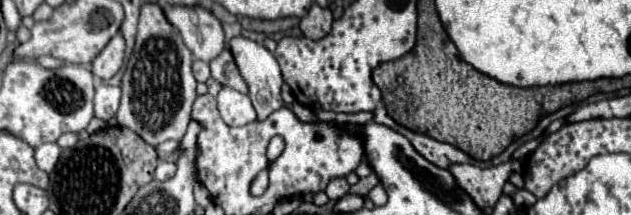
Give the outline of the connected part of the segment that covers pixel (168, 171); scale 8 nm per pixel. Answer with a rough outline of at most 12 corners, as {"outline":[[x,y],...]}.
{"outline":[[159,162],[155,180],[171,178],[177,170],[171,162]]}

